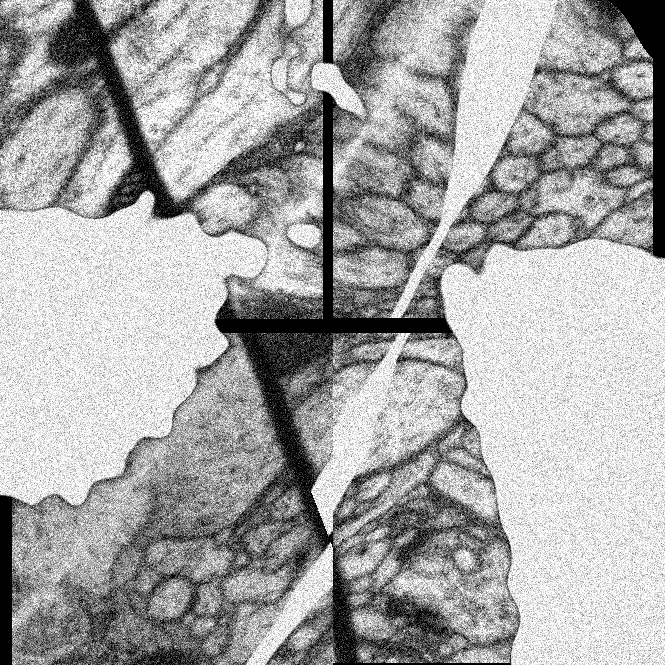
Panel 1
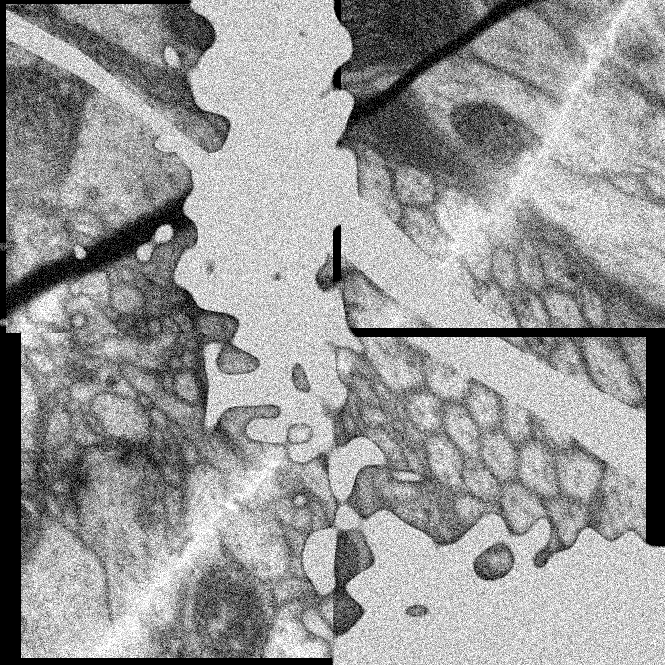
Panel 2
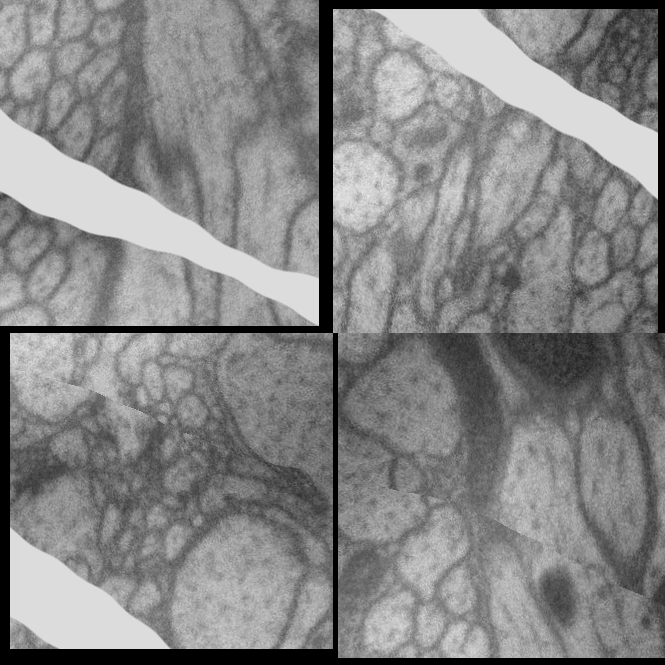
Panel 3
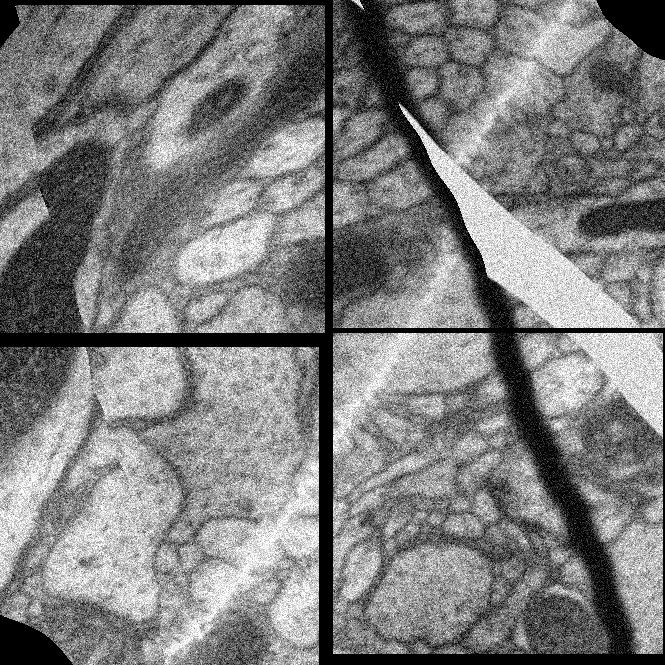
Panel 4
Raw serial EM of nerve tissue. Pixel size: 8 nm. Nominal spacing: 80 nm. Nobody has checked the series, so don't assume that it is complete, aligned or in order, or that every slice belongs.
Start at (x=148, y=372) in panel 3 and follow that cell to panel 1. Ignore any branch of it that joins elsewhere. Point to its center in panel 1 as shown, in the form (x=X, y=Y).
(x=284, y=548)

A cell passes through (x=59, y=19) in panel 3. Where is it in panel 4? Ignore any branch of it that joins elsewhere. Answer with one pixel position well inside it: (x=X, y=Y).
(x=363, y=129)

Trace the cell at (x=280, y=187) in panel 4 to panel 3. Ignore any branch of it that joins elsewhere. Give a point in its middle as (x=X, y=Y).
(x=430, y=619)

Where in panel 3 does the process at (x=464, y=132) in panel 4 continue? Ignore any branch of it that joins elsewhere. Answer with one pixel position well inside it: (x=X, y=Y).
(x=611, y=208)

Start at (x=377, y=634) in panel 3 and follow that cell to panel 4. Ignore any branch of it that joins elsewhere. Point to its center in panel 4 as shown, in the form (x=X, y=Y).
(x=338, y=204)

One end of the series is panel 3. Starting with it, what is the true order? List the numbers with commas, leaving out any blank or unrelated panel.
3, 1, 2, 4

